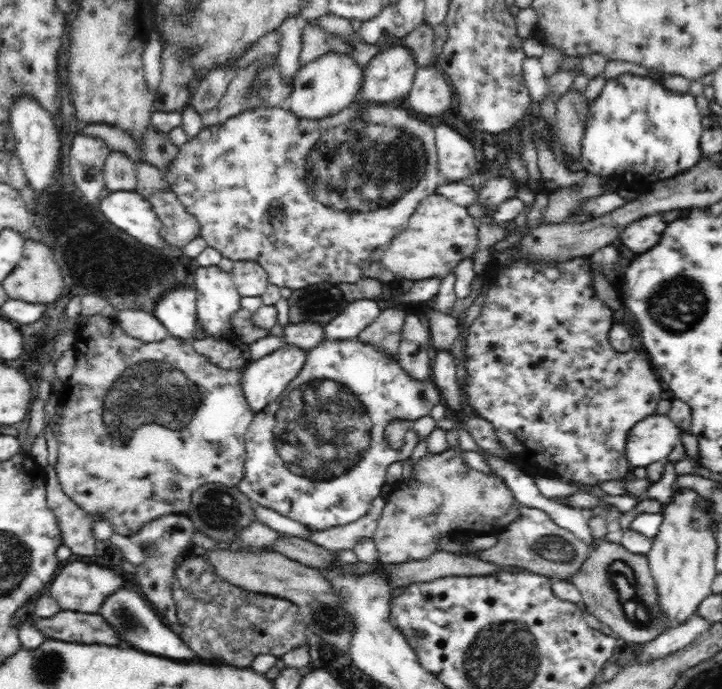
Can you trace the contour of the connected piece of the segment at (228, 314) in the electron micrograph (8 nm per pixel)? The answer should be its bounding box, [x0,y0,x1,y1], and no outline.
[193,265,242,342]

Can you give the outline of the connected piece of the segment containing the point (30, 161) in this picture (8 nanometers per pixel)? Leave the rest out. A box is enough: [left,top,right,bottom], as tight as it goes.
[9,94,60,192]

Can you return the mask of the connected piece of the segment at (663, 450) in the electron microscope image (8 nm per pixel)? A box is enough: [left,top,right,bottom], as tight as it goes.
[626,415,680,469]

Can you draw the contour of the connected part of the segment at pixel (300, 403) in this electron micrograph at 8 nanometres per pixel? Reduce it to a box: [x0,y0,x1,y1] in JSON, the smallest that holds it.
[237,338,443,530]

